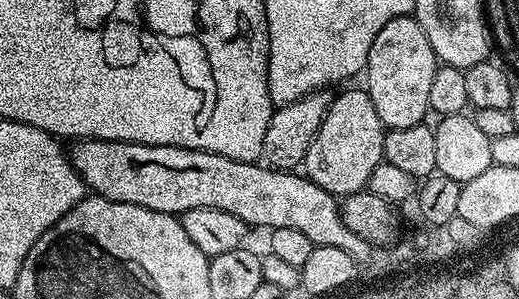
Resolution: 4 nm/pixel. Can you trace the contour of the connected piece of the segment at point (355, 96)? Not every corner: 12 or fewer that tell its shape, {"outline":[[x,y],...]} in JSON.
{"outline":[[367,90],[337,94],[303,174],[337,197],[365,190],[385,130]]}

